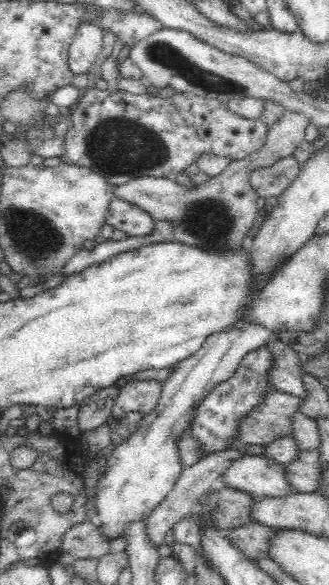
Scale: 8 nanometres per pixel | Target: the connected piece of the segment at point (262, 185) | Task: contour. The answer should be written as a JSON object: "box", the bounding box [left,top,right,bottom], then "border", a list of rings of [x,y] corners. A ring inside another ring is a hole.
{"box":[249,155,301,202],"border":[[[293,155],[280,158],[268,167],[258,167],[249,175],[250,183],[259,197],[272,202],[300,173],[301,165]]]}

